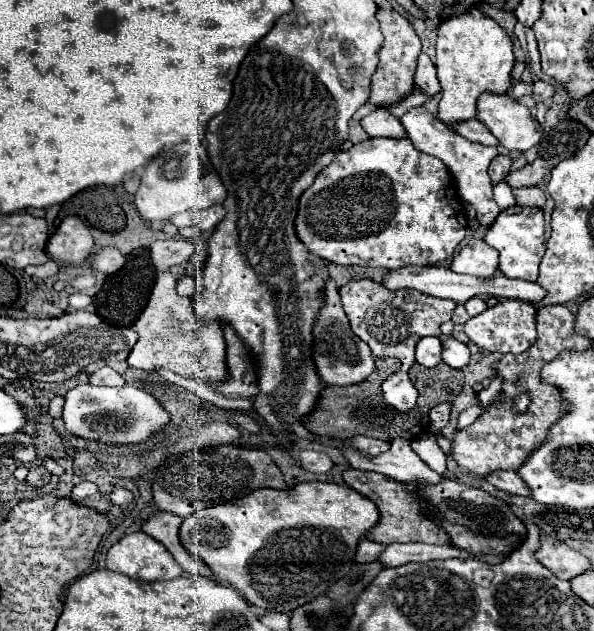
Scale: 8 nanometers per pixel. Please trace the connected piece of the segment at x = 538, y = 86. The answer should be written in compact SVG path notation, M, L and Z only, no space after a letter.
M542 80L534 82L532 98L534 98L536 102L542 102L542 100L546 100L546 98L552 98L552 94L554 94L554 88L552 88L548 82L542 82Z

